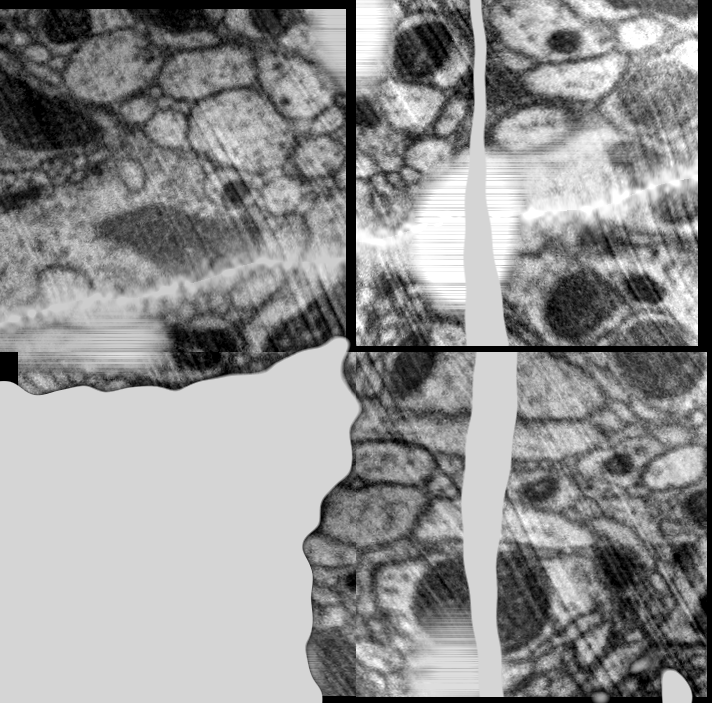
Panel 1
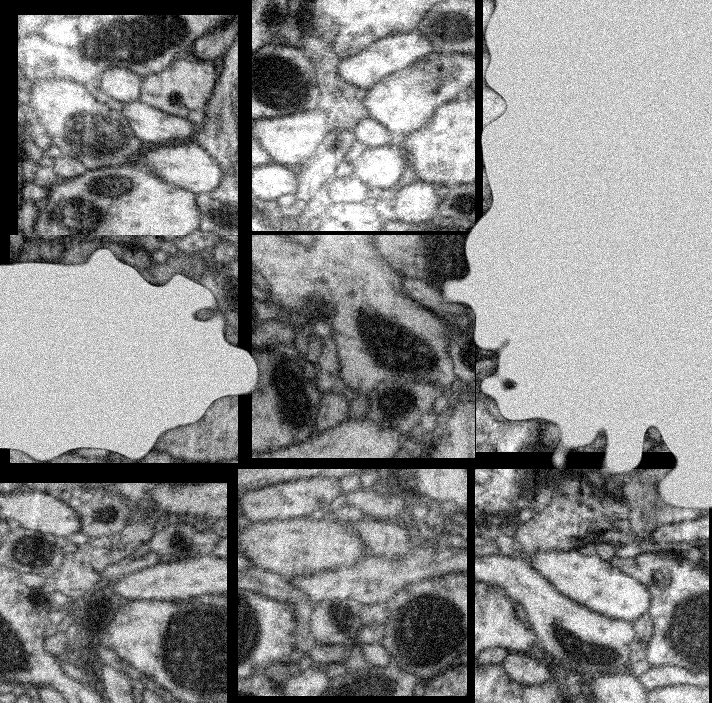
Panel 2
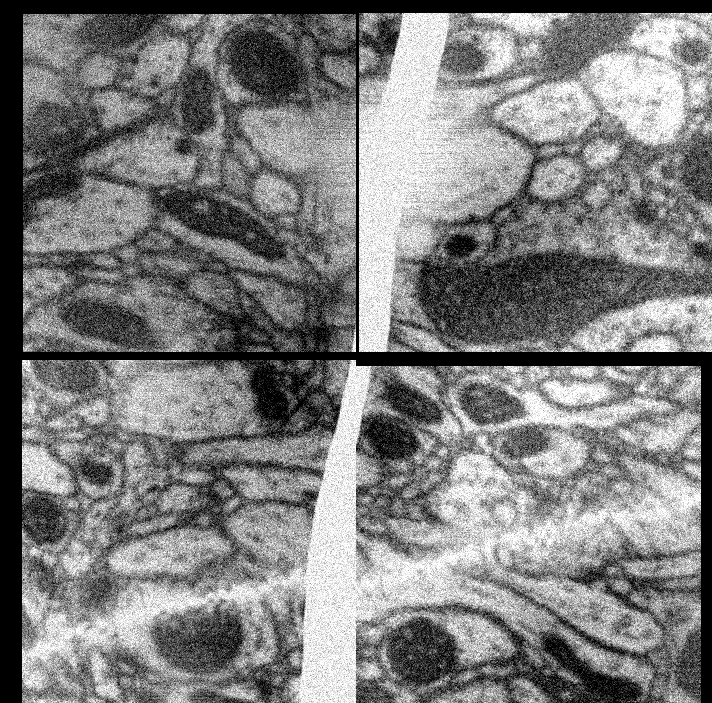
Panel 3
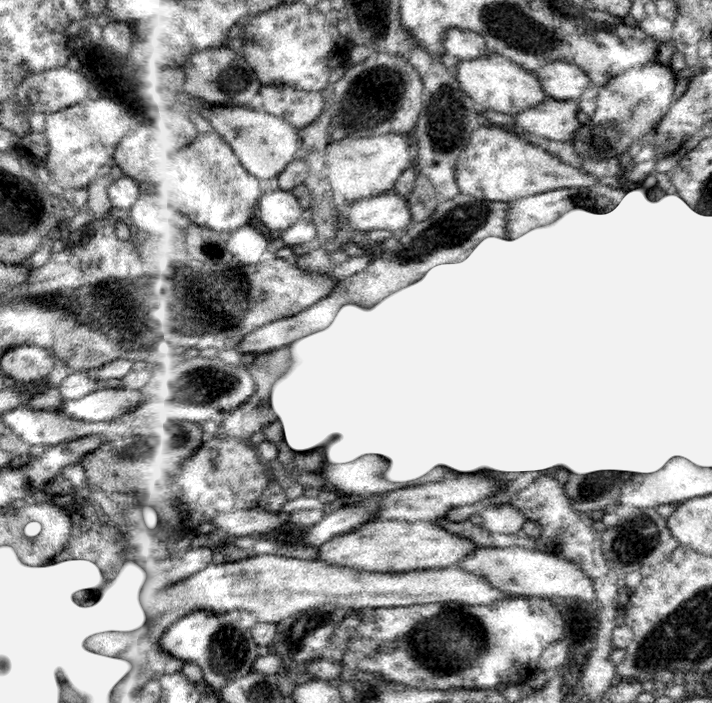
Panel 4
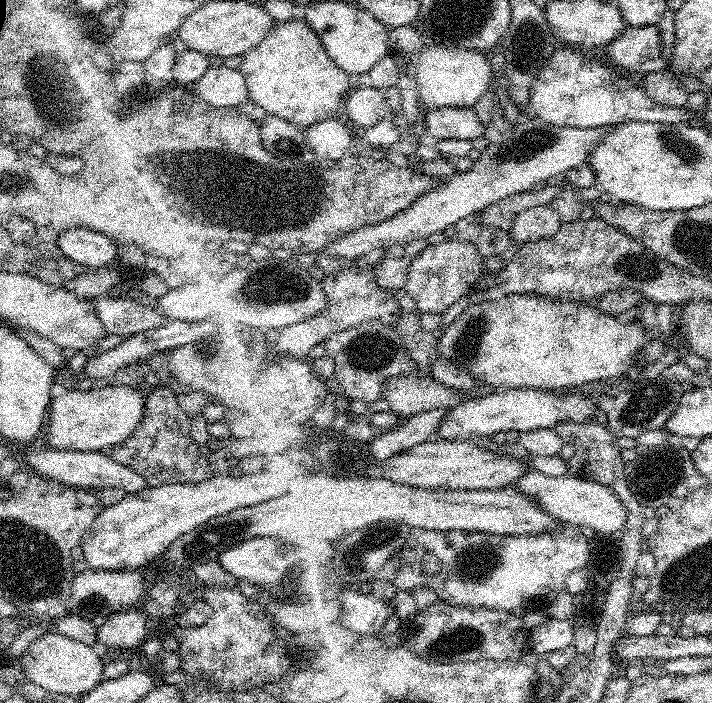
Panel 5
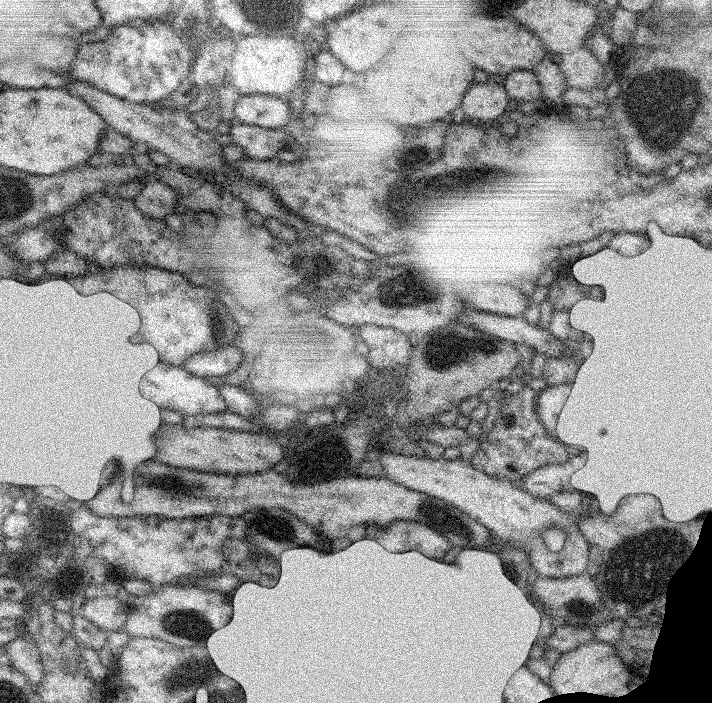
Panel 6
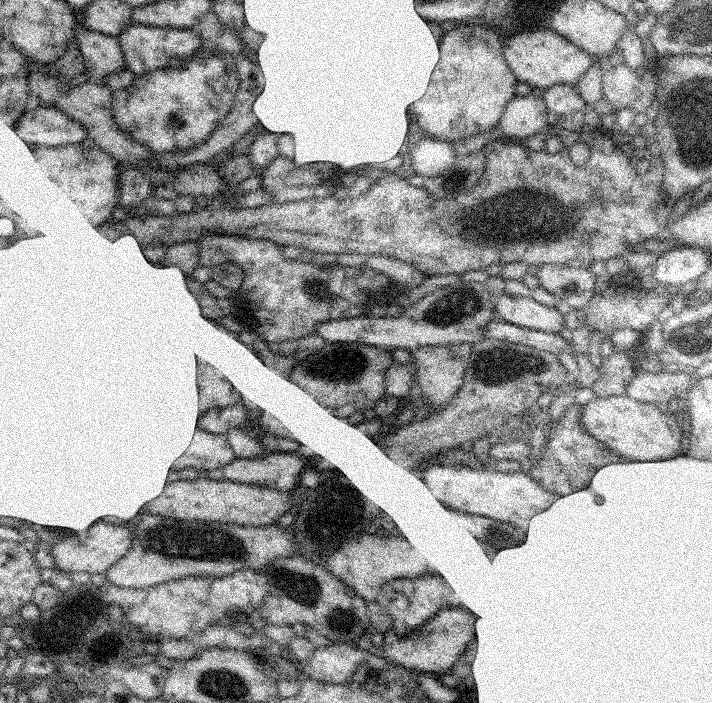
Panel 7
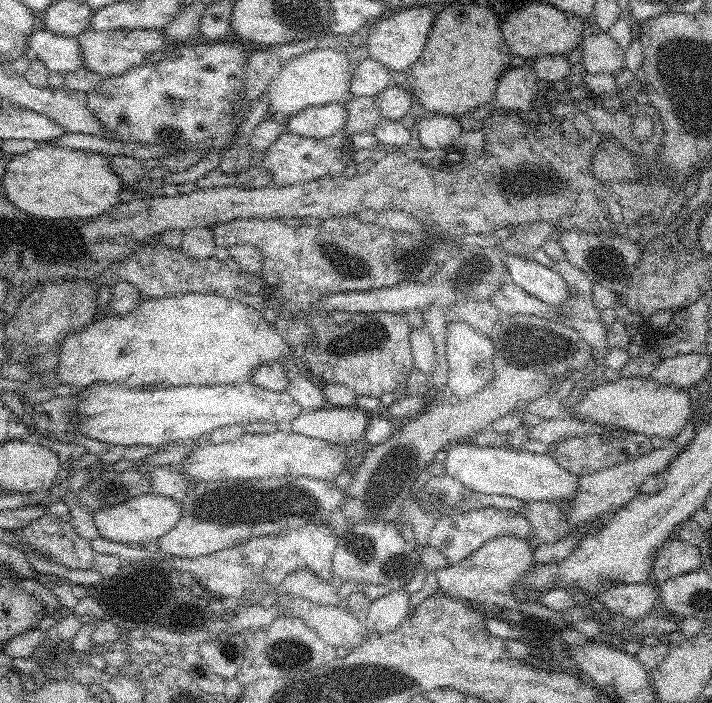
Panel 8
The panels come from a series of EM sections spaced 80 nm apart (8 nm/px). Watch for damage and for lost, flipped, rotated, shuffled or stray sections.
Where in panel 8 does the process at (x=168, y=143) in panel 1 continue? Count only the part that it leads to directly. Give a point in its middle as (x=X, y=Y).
(x=516, y=91)

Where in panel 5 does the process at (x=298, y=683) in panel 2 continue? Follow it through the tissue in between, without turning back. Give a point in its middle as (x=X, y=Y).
(x=367, y=613)

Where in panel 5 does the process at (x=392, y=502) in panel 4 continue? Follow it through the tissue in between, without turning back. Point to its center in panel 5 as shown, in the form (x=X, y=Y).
(x=522, y=410)

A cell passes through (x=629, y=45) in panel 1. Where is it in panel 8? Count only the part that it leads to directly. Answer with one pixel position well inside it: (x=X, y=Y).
(x=66, y=18)

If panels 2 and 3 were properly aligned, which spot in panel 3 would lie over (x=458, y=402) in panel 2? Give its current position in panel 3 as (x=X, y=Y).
(x=467, y=450)

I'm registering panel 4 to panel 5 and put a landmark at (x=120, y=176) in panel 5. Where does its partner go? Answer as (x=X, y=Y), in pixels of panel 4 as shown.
(x=60, y=289)

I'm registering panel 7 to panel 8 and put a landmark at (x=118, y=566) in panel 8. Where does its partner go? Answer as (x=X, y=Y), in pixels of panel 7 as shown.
(x=54, y=597)

